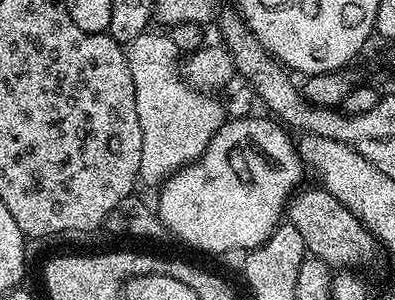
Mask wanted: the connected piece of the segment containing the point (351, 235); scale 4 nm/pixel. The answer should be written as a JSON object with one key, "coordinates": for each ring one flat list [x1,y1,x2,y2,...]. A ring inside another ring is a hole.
{"coordinates":[[314,185,308,191,296,190,285,212,286,218,305,237,308,252,314,258,325,261,332,269,359,269,367,267,375,259,377,240,337,197,333,197,322,186]]}

